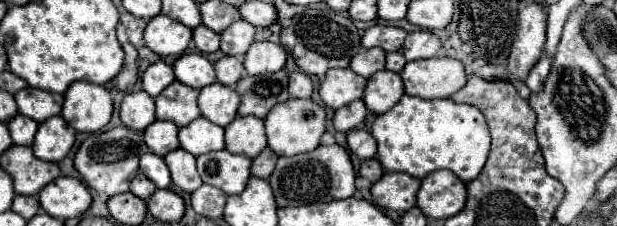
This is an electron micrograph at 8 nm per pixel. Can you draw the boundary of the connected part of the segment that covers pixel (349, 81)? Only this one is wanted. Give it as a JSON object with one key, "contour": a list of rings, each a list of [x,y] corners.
{"contour":[[[329,69],[325,79],[321,81],[319,93],[325,105],[339,109],[363,97],[367,79],[353,73],[351,69]]]}

